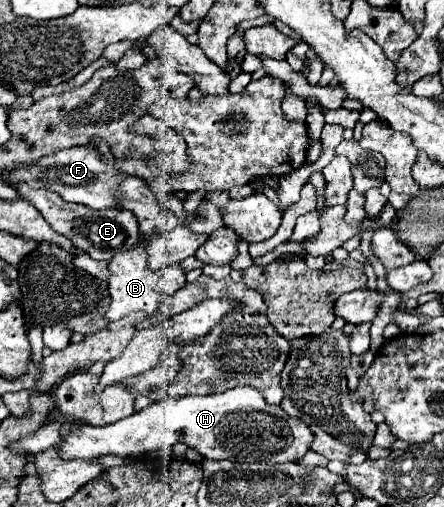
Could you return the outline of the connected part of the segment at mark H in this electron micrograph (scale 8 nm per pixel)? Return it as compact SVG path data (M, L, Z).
M244 386L210 396L164 398L160 402L152 402L140 412L134 412L130 418L122 418L102 428L88 426L86 422L66 422L62 426L62 442L58 446L58 452L68 460L94 460L106 454L140 456L152 450L168 450L172 448L172 444L182 442L210 460L264 460L276 464L300 460L310 450L312 440L314 436L302 420L288 416L280 406L270 406L258 394L258 390Z

